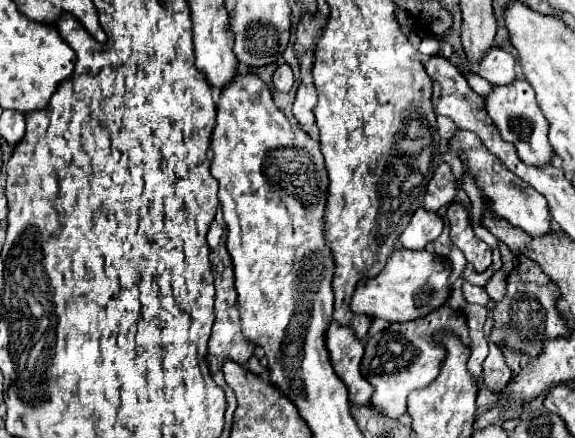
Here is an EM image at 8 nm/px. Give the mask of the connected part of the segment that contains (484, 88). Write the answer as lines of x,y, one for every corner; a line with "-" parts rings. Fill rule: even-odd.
463,72
463,74
465,74
465,78
467,78
467,82
469,82
469,86
471,86
477,94
487,96
493,90
493,86
487,80
479,78
477,74
469,74
469,72

